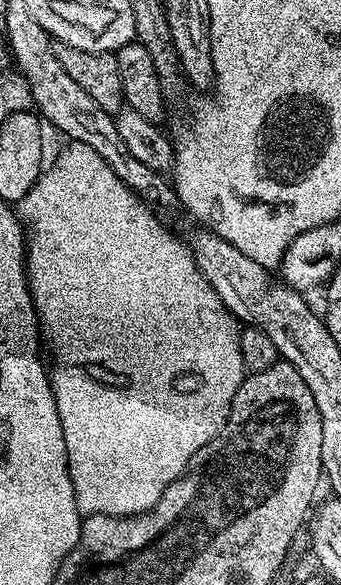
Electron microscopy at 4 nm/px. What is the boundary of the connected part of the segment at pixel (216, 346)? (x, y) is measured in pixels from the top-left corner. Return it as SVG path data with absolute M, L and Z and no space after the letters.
M69 142L68 147L64 147L56 155L56 160L49 162L41 171L38 181L30 189L30 193L26 193L26 197L22 197L18 204L18 214L20 222L26 228L26 270L28 272L28 292L32 295L32 308L36 310L36 321L38 324L39 334L42 336L43 342L46 344L46 351L52 354L52 363L50 359L50 378L52 380L52 392L54 393L54 401L58 409L58 421L62 421L62 437L66 441L66 453L68 454L68 472L72 478L74 485L74 497L76 504L80 510L81 516L90 515L141 515L143 511L150 510L155 503L160 500L162 493L166 493L169 485L180 478L185 471L188 470L188 463L194 457L194 453L198 453L198 449L202 449L214 436L216 436L226 425L228 414L230 413L230 405L234 401L234 393L238 393L238 389L242 385L242 381L246 377L242 353L240 352L240 335L241 324L238 320L224 307L223 302L219 299L218 293L214 291L208 284L206 277L202 275L196 267L193 259L193 252L190 250L189 244L184 244L176 235L171 235L166 228L160 224L160 219L155 210L144 199L140 198L136 192L132 191L125 185L122 180L115 175L114 170L107 164L107 161L98 155L89 145Z

